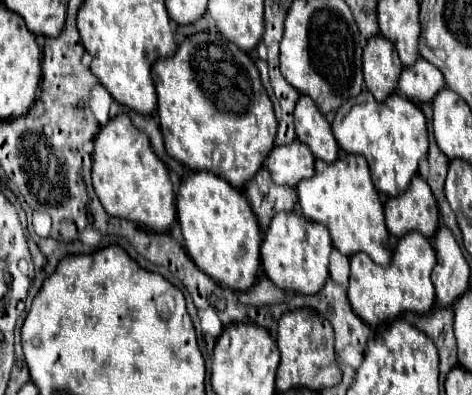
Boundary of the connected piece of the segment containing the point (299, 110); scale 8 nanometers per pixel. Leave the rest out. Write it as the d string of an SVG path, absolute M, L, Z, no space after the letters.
M300 96L300 102L294 110L294 120L298 140L312 150L314 158L320 158L324 162L334 162L338 158L338 142L330 130L328 120L316 108L312 98Z

